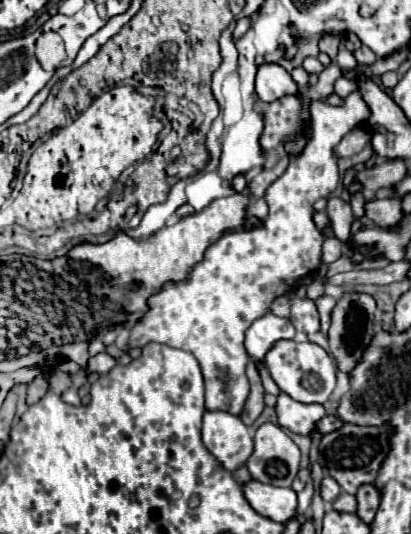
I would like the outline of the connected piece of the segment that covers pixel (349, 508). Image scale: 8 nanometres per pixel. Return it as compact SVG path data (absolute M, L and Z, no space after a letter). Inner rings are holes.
M341 493L337 497L337 501L333 501L333 509L335 511L343 511L343 513L355 513L357 511L357 499L355 499L355 495Z

